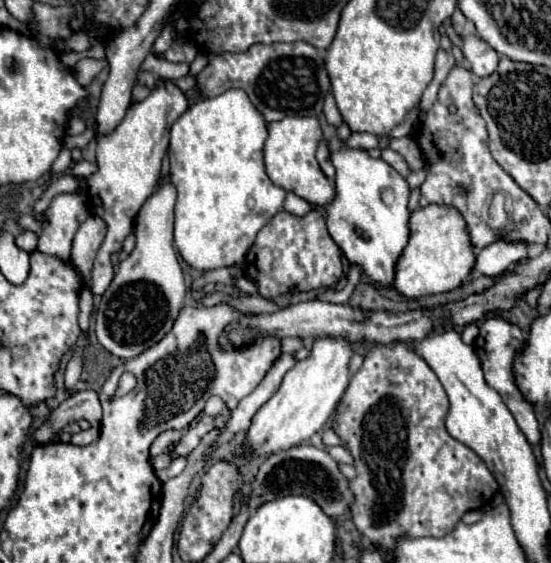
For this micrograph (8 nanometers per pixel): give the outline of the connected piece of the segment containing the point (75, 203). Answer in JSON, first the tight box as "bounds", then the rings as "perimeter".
{"bounds":[18,194,90,260],"perimeter":[[[60,194],[52,200],[52,208],[48,208],[46,218],[42,222],[34,222],[30,214],[18,216],[18,226],[22,230],[32,230],[38,234],[38,250],[50,256],[58,256],[62,260],[70,260],[72,238],[78,226],[90,216],[90,206],[86,204],[86,194]]]}

